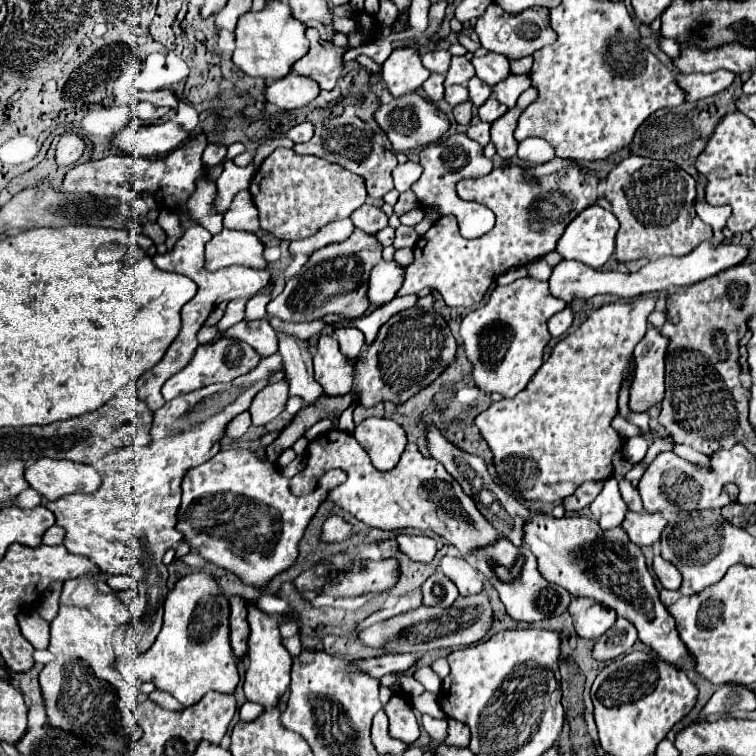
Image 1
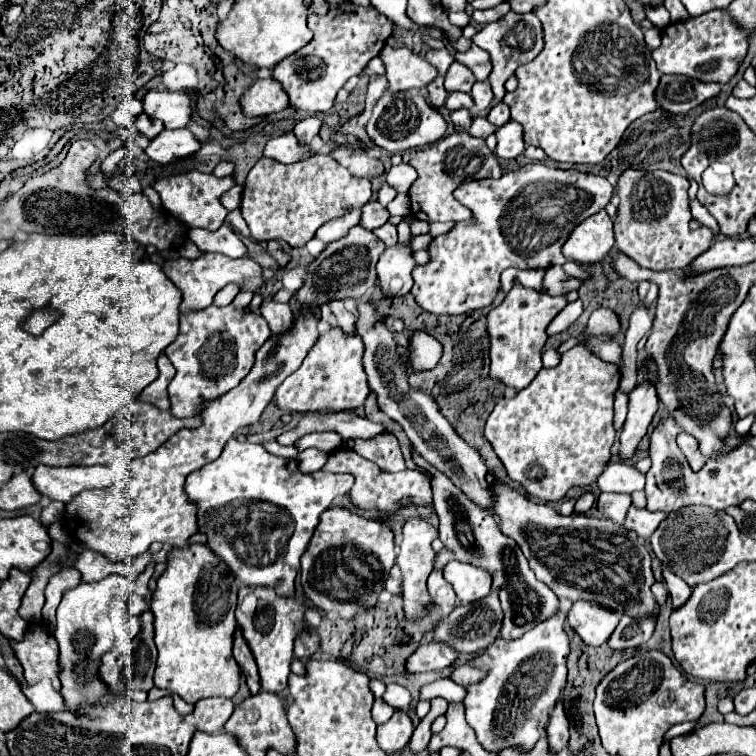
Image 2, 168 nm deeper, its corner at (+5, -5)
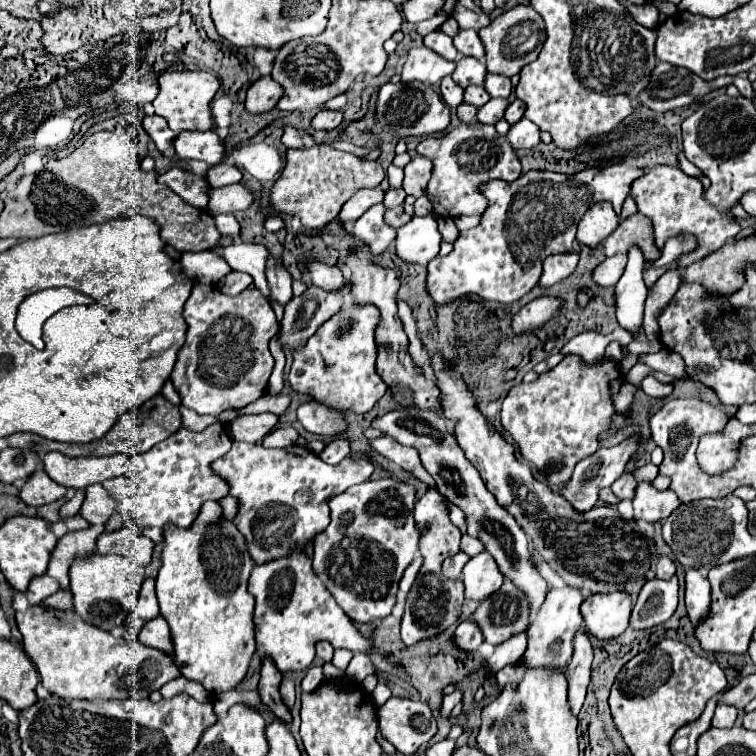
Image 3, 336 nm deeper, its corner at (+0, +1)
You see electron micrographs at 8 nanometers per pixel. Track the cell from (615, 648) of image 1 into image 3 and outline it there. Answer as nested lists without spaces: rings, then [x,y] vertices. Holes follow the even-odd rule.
[[[652,578],[640,590],[640,596],[634,604],[630,626],[636,630],[652,628],[666,622],[678,606],[678,578],[670,580]]]

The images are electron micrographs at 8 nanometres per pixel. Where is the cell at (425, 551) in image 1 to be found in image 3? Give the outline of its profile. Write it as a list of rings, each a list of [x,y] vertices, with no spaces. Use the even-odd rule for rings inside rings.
[[[428,486],[428,492],[416,502],[414,518],[420,528],[426,524],[430,526],[428,532],[422,534],[420,542],[420,554],[424,556],[424,564],[418,572],[416,582],[412,584],[408,598],[406,598],[406,612],[402,618],[402,640],[406,646],[412,646],[424,638],[434,638],[454,622],[458,622],[462,614],[462,602],[464,602],[464,584],[462,580],[450,580],[442,574],[442,562],[456,552],[460,552],[460,530],[450,522],[450,510],[446,504],[446,496],[438,492],[436,486]]]

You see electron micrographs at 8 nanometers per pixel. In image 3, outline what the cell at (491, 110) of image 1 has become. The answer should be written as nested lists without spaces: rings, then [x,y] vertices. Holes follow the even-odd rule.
[[[514,100],[514,102],[508,106],[504,118],[506,118],[510,124],[516,124],[516,122],[524,116],[524,112],[526,112],[526,104],[524,104],[522,100]]]

